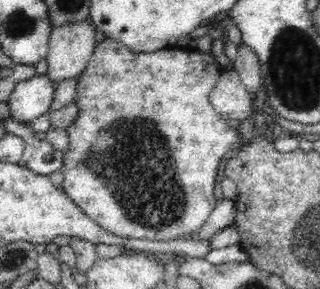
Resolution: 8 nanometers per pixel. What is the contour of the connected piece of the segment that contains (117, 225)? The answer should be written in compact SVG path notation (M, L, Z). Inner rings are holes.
M106 36L104 37L104 40L100 42L98 41L96 43L92 58L90 58L88 64L86 65L86 68L81 72L81 74L79 75L79 79L77 80L74 101L76 103L76 106L78 107L78 112L75 121L73 123L70 123L66 128L67 135L69 136L69 147L66 153L64 153L62 168L60 168L59 172L62 174L63 177L62 191L66 194L66 197L70 198L70 200L74 202L74 205L78 206L78 209L82 209L82 212L86 214L86 217L90 218L90 221L94 221L94 223L98 224L98 226L100 226L100 228L102 228L103 230L116 235L116 237L120 237L120 239L127 238L134 240L168 241L173 239L194 239L199 237L201 233L200 229L206 222L206 219L210 216L210 214L212 214L212 210L214 210L215 207L220 203L216 201L216 196L214 196L214 187L216 182L215 178L220 161L224 158L224 156L233 153L236 150L234 149L236 148L236 146L239 147L241 145L239 129L233 129L232 127L229 127L226 123L226 120L222 119L222 117L220 117L220 115L218 115L218 113L213 110L212 103L210 103L209 99L210 92L212 92L214 86L216 86L218 78L220 78L223 69L225 69L227 65L224 57L221 54L221 49L219 48L220 44L221 43L218 44L218 50L216 52L210 53L198 53L189 48L179 48L178 46L156 50L152 53L145 53L142 51L131 51L130 49L128 49L128 47L126 47L126 45L123 45L121 42L118 42L117 40L108 38Z

